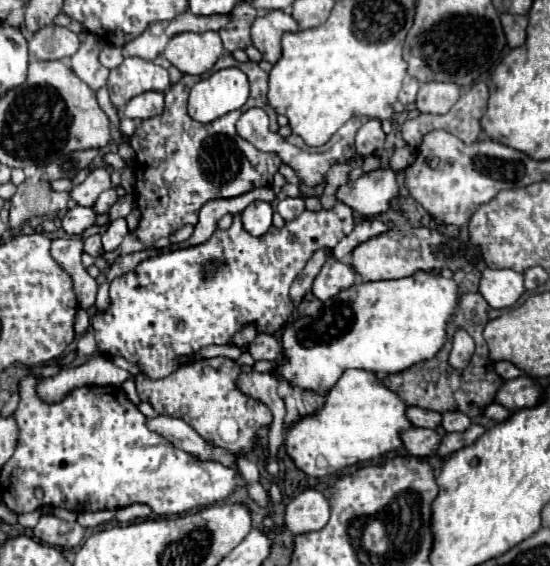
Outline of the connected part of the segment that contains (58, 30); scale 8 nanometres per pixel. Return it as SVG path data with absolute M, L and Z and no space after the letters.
M56 24L44 26L28 42L30 56L34 56L38 60L70 58L76 54L78 46L80 46L78 34L74 34L72 30L68 30L64 26L56 26Z

